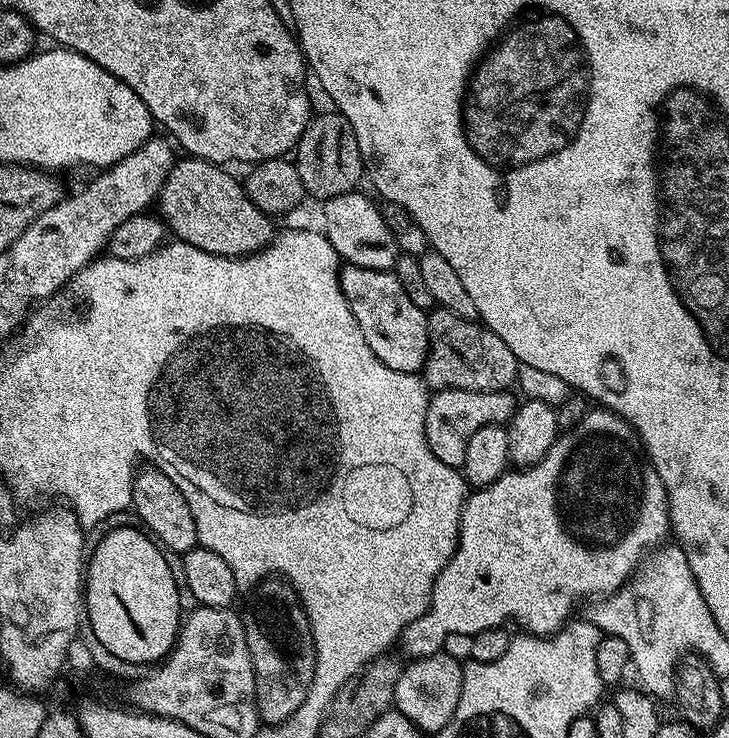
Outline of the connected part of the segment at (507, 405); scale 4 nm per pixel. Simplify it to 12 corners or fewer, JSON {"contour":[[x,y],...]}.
{"contour":[[508,390],[433,391],[426,442],[434,458],[463,469],[474,430],[507,425]]}

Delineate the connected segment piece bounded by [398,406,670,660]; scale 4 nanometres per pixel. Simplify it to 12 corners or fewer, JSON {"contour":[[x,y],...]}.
{"contour":[[603,406],[475,489],[403,655],[567,625],[669,532]]}

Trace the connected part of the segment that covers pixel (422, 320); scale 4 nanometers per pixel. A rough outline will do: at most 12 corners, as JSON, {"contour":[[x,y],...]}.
{"contour":[[345,263],[340,289],[390,370],[427,361],[427,311],[395,271]]}

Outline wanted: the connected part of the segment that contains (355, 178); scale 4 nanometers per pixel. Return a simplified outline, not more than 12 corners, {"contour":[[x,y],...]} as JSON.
{"contour":[[313,115],[294,149],[305,193],[323,201],[366,176],[354,126]]}

